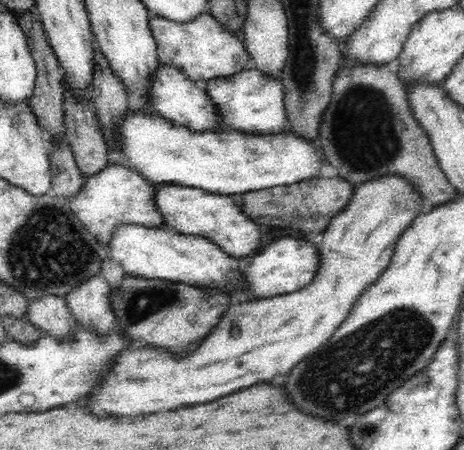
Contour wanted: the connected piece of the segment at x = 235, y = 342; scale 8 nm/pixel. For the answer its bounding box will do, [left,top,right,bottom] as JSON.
[83,175,426,416]

